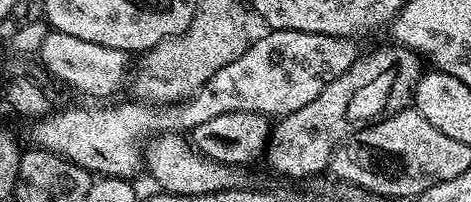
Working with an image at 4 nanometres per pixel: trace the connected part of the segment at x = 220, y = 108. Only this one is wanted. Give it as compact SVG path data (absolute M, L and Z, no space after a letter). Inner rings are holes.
M274 29L266 32L259 40L248 42L245 53L229 65L217 69L197 93L193 93L180 103L164 103L162 105L144 105L138 101L119 103L116 107L103 107L107 105L91 105L95 107L71 107L68 111L48 113L42 119L34 120L30 124L31 139L40 151L48 151L67 159L73 165L90 171L92 176L134 180L138 171L144 170L145 141L150 141L158 135L173 133L189 133L197 125L210 121L212 117L221 117L223 113L237 113L248 111L268 117L282 117L309 105L321 89L329 81L337 81L345 69L355 64L361 54L361 48L355 39L342 39L321 33L301 33L300 31L277 31Z

